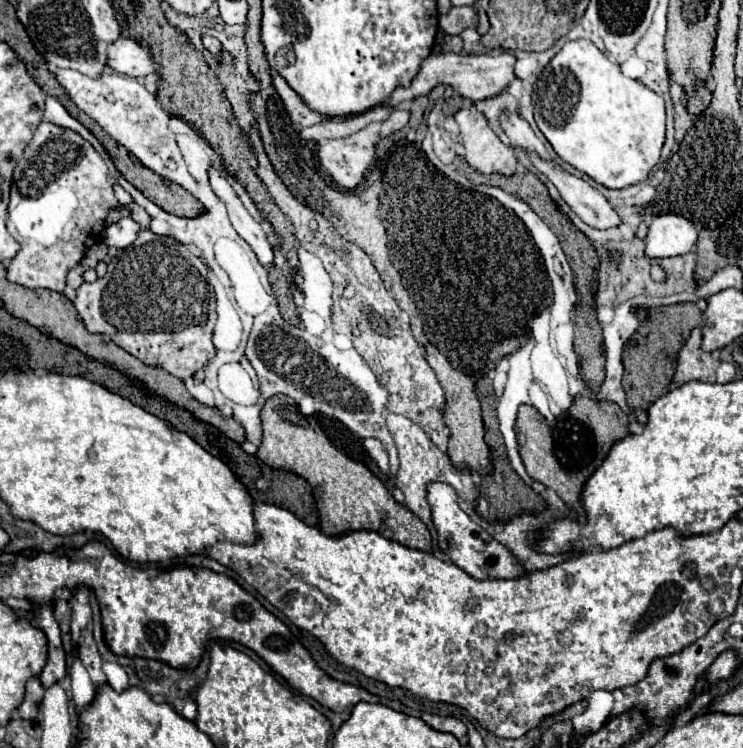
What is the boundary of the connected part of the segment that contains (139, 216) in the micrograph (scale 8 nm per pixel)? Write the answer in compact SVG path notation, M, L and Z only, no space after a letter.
M131 202L131 204L125 204L125 208L129 210L131 218L133 218L141 228L147 228L147 226L149 226L149 214L145 214L145 210L141 210L141 206L137 206L135 202Z

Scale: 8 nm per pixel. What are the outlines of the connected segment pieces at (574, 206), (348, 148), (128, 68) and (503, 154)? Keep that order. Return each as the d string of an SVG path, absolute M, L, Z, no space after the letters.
M527 152L527 156L557 186L557 190L561 192L563 200L571 206L571 210L583 222L587 222L589 226L599 228L599 230L605 230L605 228L621 224L621 216L617 214L617 210L607 202L607 198L597 188L589 186L587 182L583 182L581 178L569 174L563 168L549 166L547 162L543 162L533 152Z
M401 106L401 108L391 110L389 118L385 118L383 122L371 122L371 124L367 124L363 130L359 130L357 134L353 134L353 136L349 136L349 138L325 140L325 142L321 142L321 146L319 146L319 158L321 158L323 168L329 172L329 176L331 176L339 186L353 190L353 188L363 180L367 168L373 164L377 140L383 138L383 136L393 134L395 130L405 128L407 122L409 122L409 110L407 110L407 106Z
M135 40L113 42L113 46L109 46L109 66L127 76L147 76L159 70L159 62L151 50Z
M471 104L455 112L459 126L459 140L465 146L465 160L471 168L491 174L513 174L517 170L517 156L511 146L503 144L501 138L491 130L485 116Z

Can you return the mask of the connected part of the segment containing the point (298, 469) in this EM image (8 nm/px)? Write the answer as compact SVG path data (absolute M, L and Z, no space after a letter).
M271 396L261 410L263 440L257 456L271 468L283 468L303 476L313 488L319 510L319 526L335 536L349 530L375 530L403 546L431 552L431 534L427 526L403 504L399 504L385 484L361 462L351 460L337 450L319 426L311 426L289 396Z

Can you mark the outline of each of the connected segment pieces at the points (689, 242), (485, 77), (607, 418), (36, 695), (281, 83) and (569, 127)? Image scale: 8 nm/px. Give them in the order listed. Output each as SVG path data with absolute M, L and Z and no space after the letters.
M661 214L653 218L645 240L645 254L649 258L681 256L695 248L697 230L695 224L681 214Z
M501 52L497 58L491 54L429 54L423 64L419 74L411 80L409 86L397 86L391 96L377 106L385 106L385 108L395 108L399 104L405 104L417 96L427 96L429 90L437 84L445 84L451 86L455 92L459 92L463 98L469 100L483 100L483 98L493 98L499 96L513 80L515 80L515 56L511 52Z
M577 396L571 408L565 410L553 422L553 426L549 426L549 422L533 406L523 404L517 410L515 432L527 474L533 480L543 482L547 488L553 488L559 498L579 514L583 514L579 506L579 494L585 478L589 478L589 474L597 470L605 454L609 452L609 446L629 434L627 414L617 404L589 396Z
M31 678L27 682L27 690L25 690L23 704L17 708L17 712L19 712L19 716L23 720L31 720L31 718L37 716L39 704L41 704L41 698L43 698L43 692L45 690L43 690L43 686L41 686L41 682L37 678Z
M273 70L271 76L273 76L273 86L275 86L277 94L281 96L283 104L287 106L287 114L289 114L289 118L293 120L295 126L299 126L299 128L303 128L303 126L313 126L313 124L319 124L319 122L323 122L323 120L329 118L327 114L321 114L321 112L311 110L311 108L303 102L303 98L287 84L287 80L285 80L281 74L277 74L277 70Z
M571 40L545 66L543 76L533 86L535 122L553 150L573 168L585 172L605 188L627 188L643 182L659 162L665 144L665 102L643 84L621 74L617 62L611 62L589 40Z

